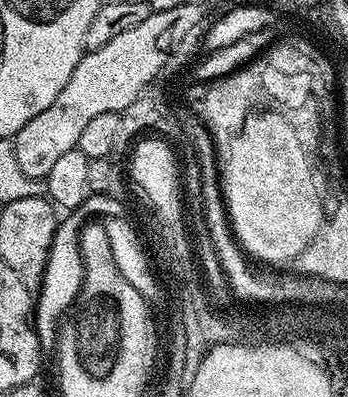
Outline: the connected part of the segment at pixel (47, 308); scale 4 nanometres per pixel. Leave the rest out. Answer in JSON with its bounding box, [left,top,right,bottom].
[32,193,123,352]

